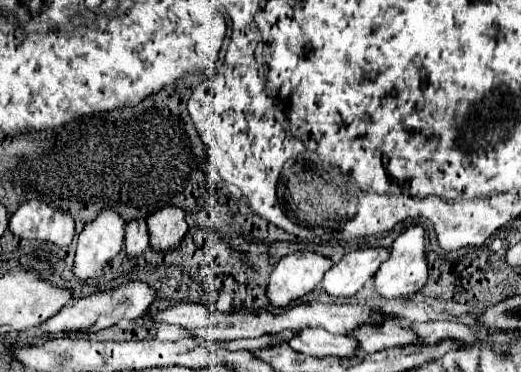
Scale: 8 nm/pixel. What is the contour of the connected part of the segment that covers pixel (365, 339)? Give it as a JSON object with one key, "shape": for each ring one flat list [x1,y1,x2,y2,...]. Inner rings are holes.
{"shape":[[365,326,365,330,355,330,349,334,351,338,359,340,361,354,373,354,391,346,407,346,413,342,415,334,403,330,399,334,383,334,383,326]]}

